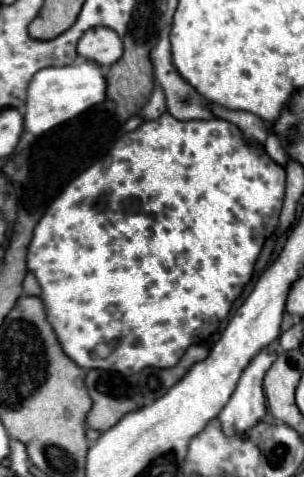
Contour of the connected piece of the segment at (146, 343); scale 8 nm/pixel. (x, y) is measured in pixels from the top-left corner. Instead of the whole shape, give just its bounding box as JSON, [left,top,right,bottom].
[28,112,286,374]

